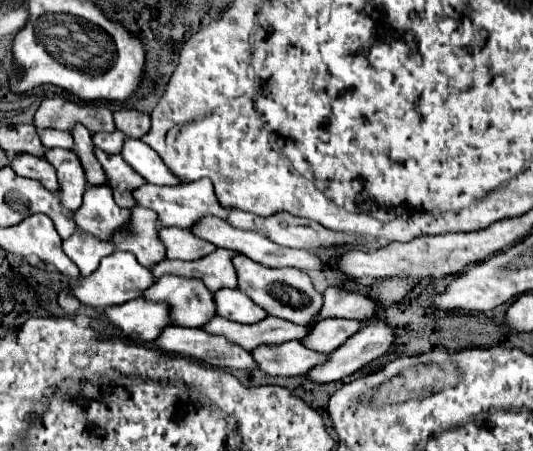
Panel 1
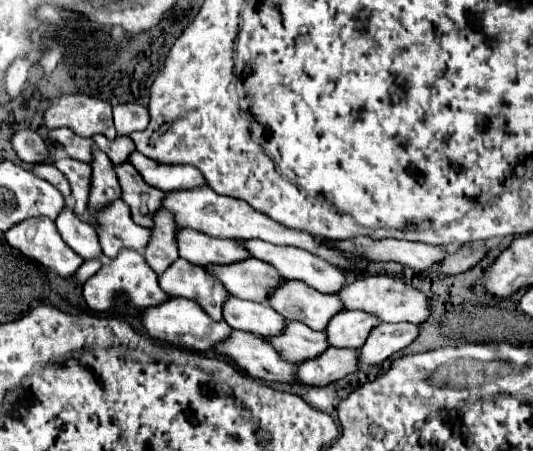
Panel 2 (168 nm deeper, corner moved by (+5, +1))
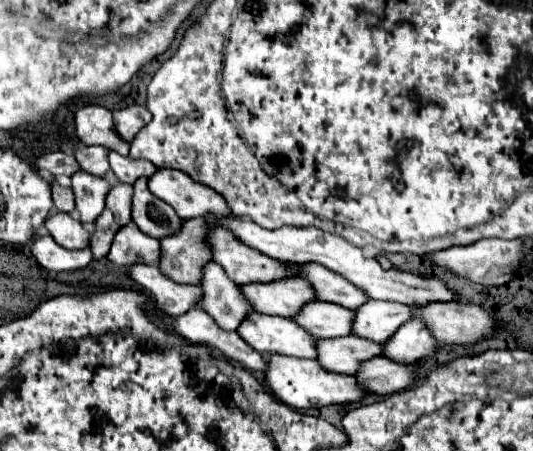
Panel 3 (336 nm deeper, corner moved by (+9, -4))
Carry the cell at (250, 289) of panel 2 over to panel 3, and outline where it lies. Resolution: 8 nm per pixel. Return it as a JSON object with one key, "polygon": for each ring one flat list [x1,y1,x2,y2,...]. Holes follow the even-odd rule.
{"polygon":[[301,277,289,281,269,281,269,285,239,285,241,293,257,313,291,317,305,303,315,299,311,285]]}

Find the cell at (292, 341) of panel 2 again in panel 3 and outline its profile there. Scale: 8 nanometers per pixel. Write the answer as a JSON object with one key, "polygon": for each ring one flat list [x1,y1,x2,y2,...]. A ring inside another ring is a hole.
{"polygon":[[337,337,317,341,317,363,333,373,355,375,361,361,381,353,381,345,363,341,361,337]]}

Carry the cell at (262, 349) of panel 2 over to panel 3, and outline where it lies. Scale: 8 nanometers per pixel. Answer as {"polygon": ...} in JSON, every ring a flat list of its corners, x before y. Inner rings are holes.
{"polygon":[[265,353,267,361,265,369,265,383,273,391,273,395,295,407,295,409,309,409,309,407,323,407,331,403,351,403,365,395,363,389,357,387,353,377,339,375,339,373,327,373,319,367,317,361,311,359,297,359,297,357,281,357,279,353]]}

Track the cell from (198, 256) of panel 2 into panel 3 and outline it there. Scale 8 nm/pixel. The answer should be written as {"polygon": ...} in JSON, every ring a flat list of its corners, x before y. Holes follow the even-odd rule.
{"polygon":[[211,229,205,243,211,251,213,261,217,261,237,285,269,283,293,275,277,259,271,259,237,241,229,229]]}

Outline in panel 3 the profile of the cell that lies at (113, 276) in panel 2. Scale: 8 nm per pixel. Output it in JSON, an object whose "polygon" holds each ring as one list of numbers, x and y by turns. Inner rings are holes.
{"polygon":[[133,263,127,269,127,275,139,283,157,303,157,307,167,315,183,315,193,305,197,305,201,297,201,289,197,285,181,285,171,279,167,279,157,263,145,265,145,263]]}

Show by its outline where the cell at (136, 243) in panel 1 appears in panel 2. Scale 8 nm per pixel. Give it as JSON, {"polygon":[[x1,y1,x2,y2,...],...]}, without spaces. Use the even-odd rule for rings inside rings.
{"polygon":[[163,208,161,212,157,212,157,224,151,230,151,242,143,252,147,264,157,274,163,274,179,258,177,240,175,240,177,230,179,230,179,226,177,226,171,210]]}

